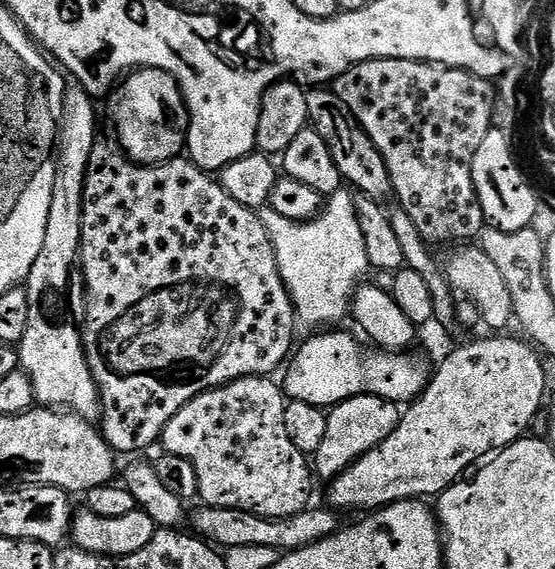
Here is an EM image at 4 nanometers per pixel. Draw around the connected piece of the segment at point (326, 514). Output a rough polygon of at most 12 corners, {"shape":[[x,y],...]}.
{"shape":[[199,505],[193,533],[218,548],[299,550],[340,528],[333,509],[265,518]]}

